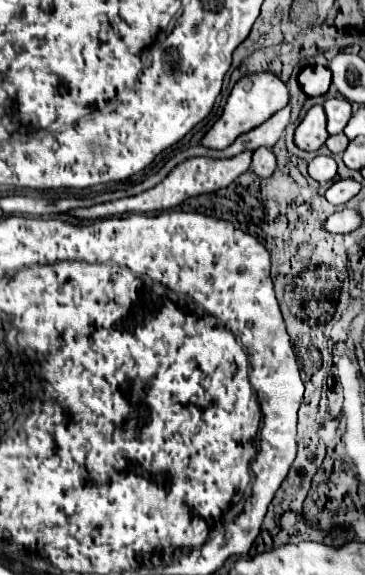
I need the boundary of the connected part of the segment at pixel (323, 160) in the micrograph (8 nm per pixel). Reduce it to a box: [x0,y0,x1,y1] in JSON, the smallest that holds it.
[308,155,336,183]

